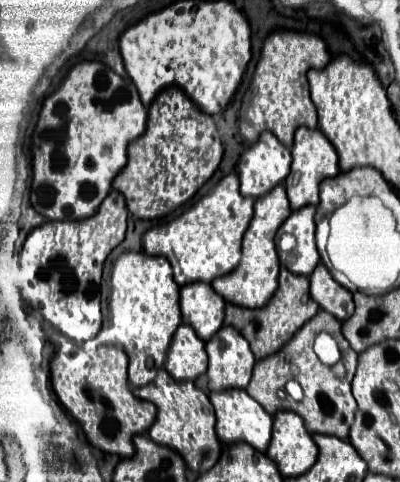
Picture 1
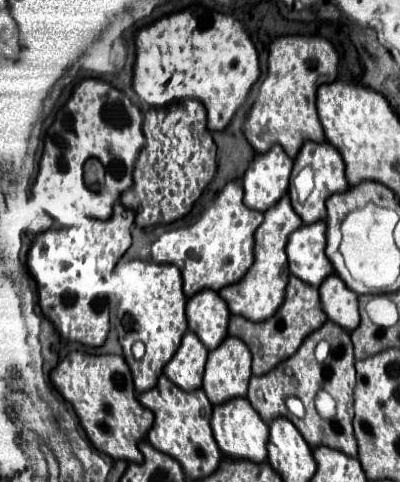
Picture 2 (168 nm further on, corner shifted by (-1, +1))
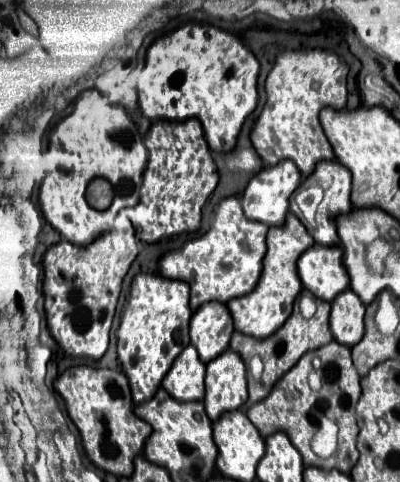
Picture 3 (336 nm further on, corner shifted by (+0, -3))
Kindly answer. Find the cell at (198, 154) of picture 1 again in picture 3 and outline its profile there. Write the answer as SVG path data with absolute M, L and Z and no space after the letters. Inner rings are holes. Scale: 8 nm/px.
M157 119L151 123L149 133L145 135L145 147L149 151L149 163L143 173L141 199L129 213L137 237L145 243L155 243L167 235L199 229L201 207L217 185L217 171L209 153L209 145L203 139L201 123L197 119Z

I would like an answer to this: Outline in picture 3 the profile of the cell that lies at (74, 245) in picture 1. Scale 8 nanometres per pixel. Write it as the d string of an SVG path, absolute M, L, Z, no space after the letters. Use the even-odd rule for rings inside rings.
M107 231L89 245L59 241L49 247L41 259L43 265L43 299L45 317L53 339L71 357L101 359L109 345L109 331L121 281L137 257L137 247L123 231Z

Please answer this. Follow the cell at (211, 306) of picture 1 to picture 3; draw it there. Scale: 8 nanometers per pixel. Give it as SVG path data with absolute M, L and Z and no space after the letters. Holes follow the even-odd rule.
M219 301L201 305L189 323L191 345L195 345L203 363L209 363L229 347L231 333L235 331L229 309Z

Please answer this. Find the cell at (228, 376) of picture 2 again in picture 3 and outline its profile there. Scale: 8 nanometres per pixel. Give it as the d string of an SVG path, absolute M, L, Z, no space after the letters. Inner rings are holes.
M227 349L207 363L205 411L215 421L225 411L235 411L247 401L247 367L239 353Z

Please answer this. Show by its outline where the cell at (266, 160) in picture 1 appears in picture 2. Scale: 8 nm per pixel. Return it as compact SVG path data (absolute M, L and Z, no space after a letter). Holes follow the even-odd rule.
M274 145L268 153L256 155L244 173L244 203L254 211L268 211L286 195L292 173L292 159L280 145Z

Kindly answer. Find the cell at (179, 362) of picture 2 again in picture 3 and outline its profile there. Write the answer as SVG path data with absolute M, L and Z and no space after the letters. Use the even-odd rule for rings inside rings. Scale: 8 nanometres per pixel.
M187 345L163 377L163 387L177 401L201 401L205 395L205 363L193 345Z

